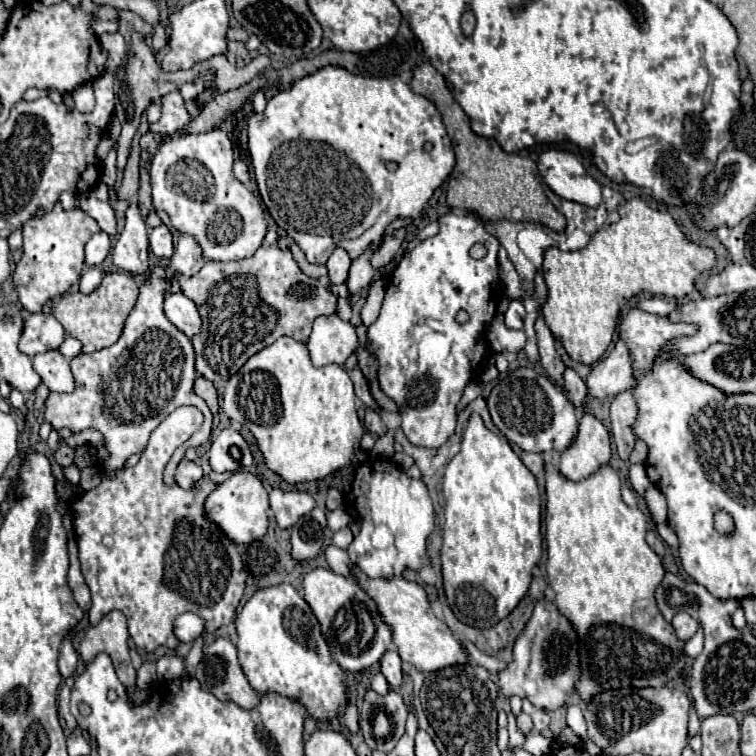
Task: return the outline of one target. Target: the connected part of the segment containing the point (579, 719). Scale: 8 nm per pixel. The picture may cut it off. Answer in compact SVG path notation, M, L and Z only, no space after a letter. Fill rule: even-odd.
M567 706L567 724L573 728L575 734L579 734L583 740L587 740L587 726L585 726L585 718L579 706Z

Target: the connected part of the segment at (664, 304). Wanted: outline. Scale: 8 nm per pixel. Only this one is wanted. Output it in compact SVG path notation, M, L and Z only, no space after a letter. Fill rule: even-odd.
M641 298L637 302L637 308L645 310L645 312L653 312L653 314L667 316L671 310L675 310L675 302L665 300L665 298Z

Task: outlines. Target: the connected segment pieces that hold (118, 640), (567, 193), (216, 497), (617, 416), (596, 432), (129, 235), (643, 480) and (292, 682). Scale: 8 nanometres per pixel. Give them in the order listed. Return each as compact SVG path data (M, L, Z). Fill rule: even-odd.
M111 610L107 616L99 620L99 624L89 626L85 630L85 636L79 644L79 654L85 662L93 660L99 652L111 654L119 680L129 688L135 686L137 670L133 668L129 658L127 638L129 632L127 632L125 614L121 610Z
M545 150L537 160L545 184L565 200L595 208L601 202L601 184L595 182L583 164L565 150Z
M237 472L225 482L221 482L207 496L207 502L203 508L205 508L207 518L211 518L211 522L215 522L223 530L223 534L227 534L227 538L231 538L231 542L235 544L251 544L253 540L259 540L267 532L267 526L269 526L267 490L263 488L261 480L249 472Z
M625 390L625 392L617 394L609 408L611 408L611 434L613 434L613 440L617 444L619 456L627 462L629 452L633 450L633 444L637 440L637 436L631 430L635 416L637 416L633 392Z
M591 412L579 416L575 442L561 452L559 470L569 480L583 480L611 458L609 430Z
M131 204L127 208L127 224L113 246L113 264L119 270L131 272L135 276L145 276L149 272L149 240L147 228L139 214L139 206Z
M633 464L631 466L631 486L637 490L637 494L645 494L647 486L649 486L649 478L647 478L647 472L645 472L645 466L643 464Z
M277 584L277 586L257 590L249 598L249 602L243 606L243 610L237 614L235 626L237 626L237 634L239 634L239 642L237 642L239 664L249 680L249 684L259 694L277 692L281 696L295 698L307 708L309 716L313 716L313 718L323 720L323 718L331 718L331 716L339 714L339 708L345 706L345 702L347 702L347 692L343 686L345 672L333 660L331 650L321 636L319 622L317 622L315 614L311 612L309 604L303 600L303 596L291 584Z

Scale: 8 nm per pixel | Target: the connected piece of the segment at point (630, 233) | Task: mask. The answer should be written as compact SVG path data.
M635 196L619 204L617 212L619 220L597 230L583 250L563 252L551 246L543 256L547 300L539 310L553 336L575 362L595 364L603 356L613 340L621 308L637 292L683 298L693 292L695 276L715 264L715 252L689 242L667 210L651 208Z

